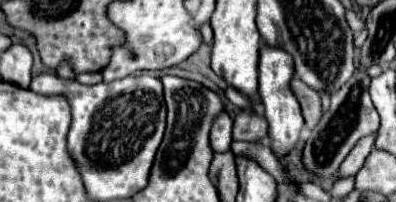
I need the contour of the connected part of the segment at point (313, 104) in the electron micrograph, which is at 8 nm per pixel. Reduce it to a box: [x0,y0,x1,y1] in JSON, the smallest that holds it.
[292,77,322,129]

